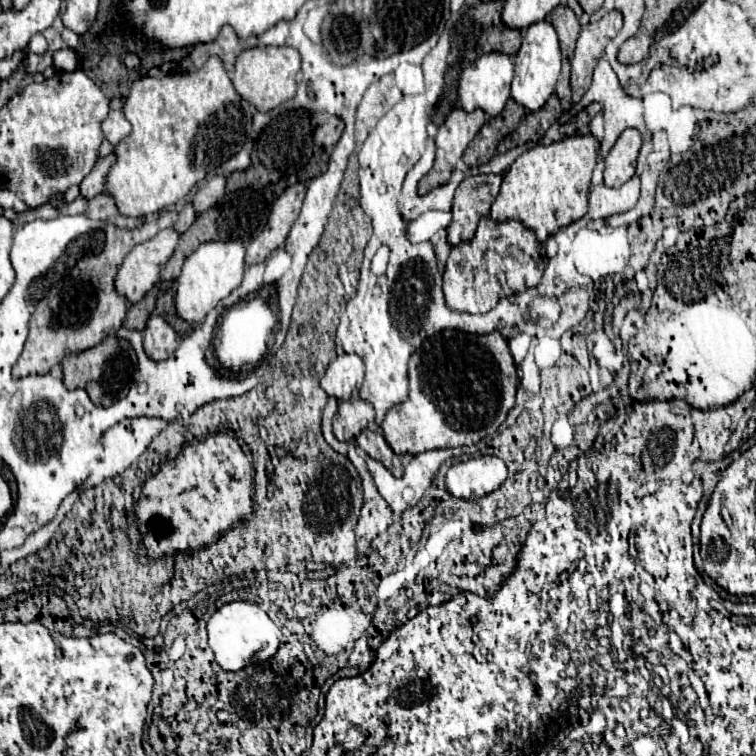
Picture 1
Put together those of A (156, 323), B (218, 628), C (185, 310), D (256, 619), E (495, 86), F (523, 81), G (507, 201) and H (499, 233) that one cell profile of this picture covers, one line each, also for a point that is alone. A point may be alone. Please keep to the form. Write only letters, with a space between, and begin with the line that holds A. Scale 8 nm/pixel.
A
B D
C
E
F
G
H

